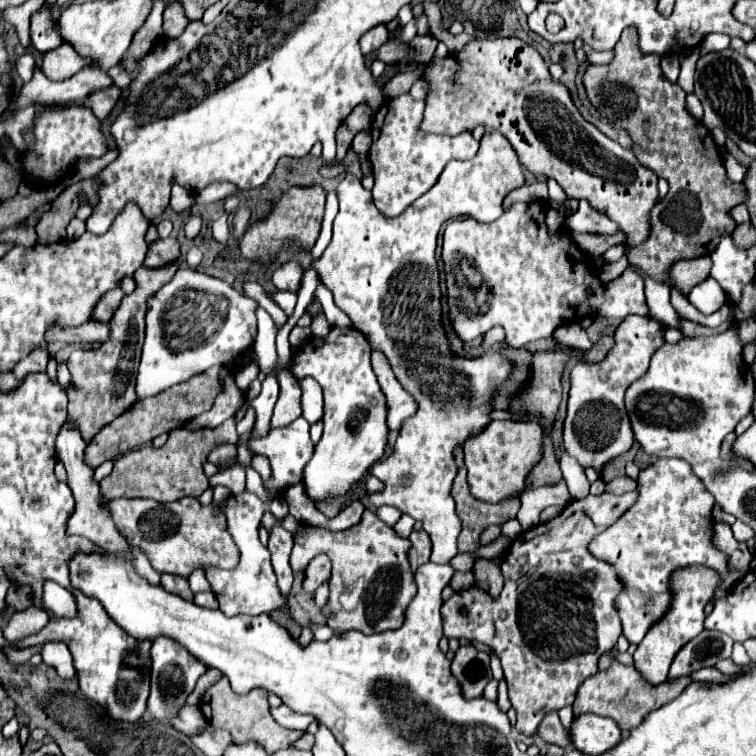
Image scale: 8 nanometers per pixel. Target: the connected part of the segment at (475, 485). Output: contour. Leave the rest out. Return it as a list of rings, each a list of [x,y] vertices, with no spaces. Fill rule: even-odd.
[[[491,421],[483,431],[465,441],[465,467],[471,493],[485,503],[499,503],[503,497],[523,491],[531,467],[541,459],[543,429],[537,421]]]

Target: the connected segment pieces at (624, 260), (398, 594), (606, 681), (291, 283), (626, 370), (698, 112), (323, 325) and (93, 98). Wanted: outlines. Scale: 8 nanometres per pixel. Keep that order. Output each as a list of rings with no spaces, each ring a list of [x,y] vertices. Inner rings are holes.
[[[624,254],[619,261],[604,265],[599,271],[598,276],[601,281],[607,283],[607,281],[611,281],[621,275],[628,265],[629,261],[627,255]]]
[[[365,509],[361,521],[349,529],[343,531],[329,531],[329,529],[321,529],[321,527],[313,527],[309,523],[299,523],[299,531],[295,535],[295,547],[290,555],[290,566],[293,572],[303,571],[310,560],[317,553],[327,553],[331,563],[333,563],[333,571],[331,571],[331,581],[329,581],[329,603],[323,607],[323,613],[327,615],[327,625],[333,627],[337,633],[347,631],[347,629],[357,629],[363,633],[381,633],[387,629],[397,629],[401,627],[403,619],[405,619],[405,611],[409,607],[409,603],[413,601],[413,595],[417,593],[415,581],[413,581],[413,573],[409,569],[407,563],[407,549],[409,549],[409,539],[401,539],[395,535],[395,531],[385,525],[373,511]]]
[[[617,661],[611,663],[609,669],[595,673],[593,677],[587,677],[579,691],[577,699],[573,703],[573,715],[579,717],[583,713],[597,713],[597,715],[611,715],[617,719],[617,725],[621,729],[633,729],[649,711],[659,709],[661,705],[673,701],[685,685],[689,685],[689,677],[679,677],[671,681],[663,681],[661,685],[651,685],[641,671],[637,671],[635,665],[621,665]]]
[[[283,263],[273,271],[273,285],[279,291],[297,291],[303,275],[303,267],[299,263]]]
[[[627,315],[623,319],[623,323],[615,329],[615,345],[613,349],[609,349],[607,357],[599,363],[585,363],[585,361],[579,361],[573,371],[571,371],[571,393],[569,393],[569,409],[567,409],[567,419],[565,419],[565,431],[563,431],[563,437],[565,437],[565,451],[575,457],[579,461],[579,465],[583,467],[593,467],[597,473],[599,473],[599,479],[601,479],[601,473],[603,473],[603,467],[627,453],[633,443],[635,443],[635,437],[633,437],[633,429],[631,429],[631,423],[629,423],[629,413],[625,409],[625,389],[635,381],[639,379],[647,367],[649,367],[649,359],[653,355],[655,349],[659,349],[663,343],[665,343],[665,325],[655,321],[653,317],[645,315]]]
[[[694,93],[687,94],[686,102],[689,113],[696,119],[701,120],[703,118],[704,110],[697,96]]]
[[[317,315],[317,317],[313,317],[311,331],[313,331],[313,335],[315,335],[315,337],[327,337],[327,333],[331,331],[331,325],[327,323],[325,315]]]
[[[115,85],[105,87],[105,89],[97,89],[83,99],[83,105],[89,107],[99,119],[105,119],[109,115],[109,111],[113,109],[119,93],[121,93],[121,89]]]

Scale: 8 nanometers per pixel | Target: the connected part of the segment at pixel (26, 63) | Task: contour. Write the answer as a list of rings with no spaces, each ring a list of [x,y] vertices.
[[[23,53],[15,64],[16,72],[24,83],[29,82],[33,76],[33,67],[35,67],[35,61],[29,53]]]

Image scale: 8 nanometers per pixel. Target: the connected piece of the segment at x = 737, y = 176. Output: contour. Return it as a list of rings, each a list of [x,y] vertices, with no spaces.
[[[719,147],[719,149],[721,149],[721,155],[723,155],[723,167],[725,167],[725,171],[727,171],[727,177],[729,177],[731,181],[741,183],[741,179],[745,177],[745,167],[739,165],[739,163],[725,151],[725,147]]]

